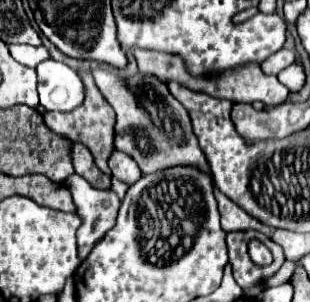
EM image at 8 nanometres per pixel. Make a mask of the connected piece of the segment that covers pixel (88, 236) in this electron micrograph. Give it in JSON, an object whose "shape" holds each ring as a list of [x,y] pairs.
{"shape":[[[72,174],[66,180],[74,196],[74,204],[78,214],[82,216],[82,226],[78,228],[78,256],[84,260],[94,244],[98,242],[104,232],[108,232],[116,224],[116,214],[120,208],[120,200],[114,190],[100,190],[92,188],[82,176]]]}

